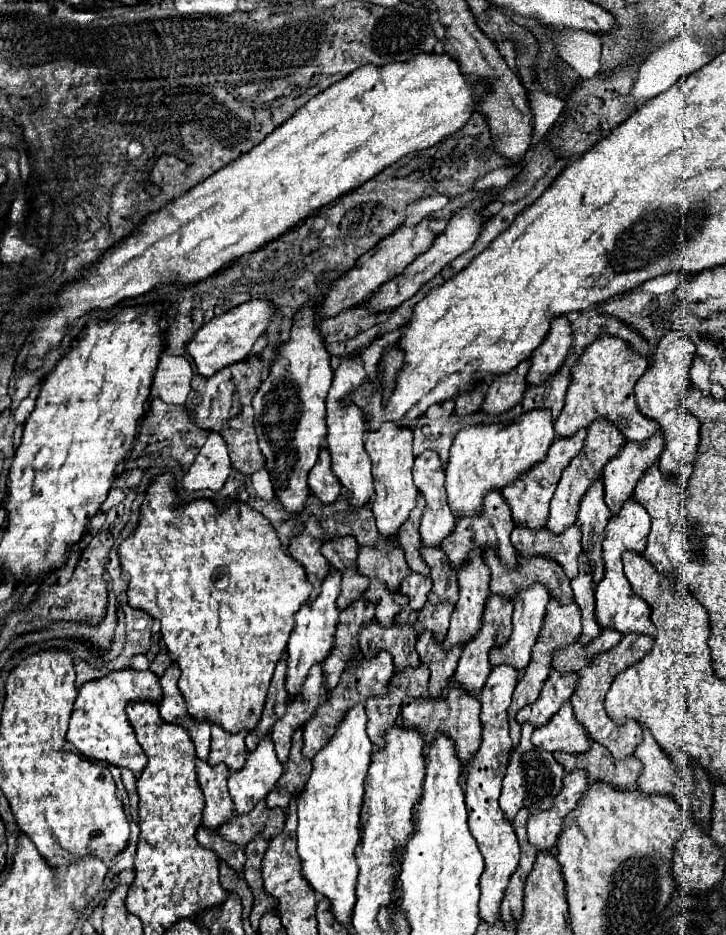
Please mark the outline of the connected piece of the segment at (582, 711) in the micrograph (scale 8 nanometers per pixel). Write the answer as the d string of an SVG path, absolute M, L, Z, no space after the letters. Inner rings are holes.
M638 633L624 635L622 641L620 641L620 645L616 645L608 653L598 655L588 669L584 669L584 671L578 673L578 689L576 689L574 697L570 699L574 715L576 715L578 723L584 727L586 735L592 741L604 745L610 751L610 755L616 757L616 759L626 759L626 757L634 755L634 749L642 741L642 727L638 727L636 723L628 723L626 727L616 727L616 723L610 721L608 715L606 715L606 711L604 711L604 697L606 697L612 681L616 679L616 675L622 673L624 669L628 669L630 665L638 663L640 659L644 659L646 653L650 653L652 645L654 645L654 637L650 637L650 635L638 635Z

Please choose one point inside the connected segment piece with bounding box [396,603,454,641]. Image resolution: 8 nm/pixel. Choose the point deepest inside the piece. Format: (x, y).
(435, 618)

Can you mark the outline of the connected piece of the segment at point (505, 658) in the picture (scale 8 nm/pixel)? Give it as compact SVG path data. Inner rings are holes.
M536 583L532 585L530 589L524 589L516 599L514 599L514 615L512 615L512 627L514 627L514 633L512 637L508 639L506 645L502 647L496 647L492 649L490 653L490 663L496 667L496 665L510 665L518 671L518 679L524 675L528 663L530 663L530 657L532 657L532 647L536 645L538 637L540 637L540 631L542 631L542 623L544 623L544 613L546 613L546 605L550 601L550 595L548 591L544 589L542 583Z

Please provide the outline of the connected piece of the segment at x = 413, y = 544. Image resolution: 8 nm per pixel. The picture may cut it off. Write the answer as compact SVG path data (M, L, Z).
M406 521L398 533L398 545L402 547L402 551L406 553L406 561L410 565L410 569L414 573L424 573L428 575L428 565L424 565L422 557L420 557L420 535L418 535L418 529L414 527L412 521Z

